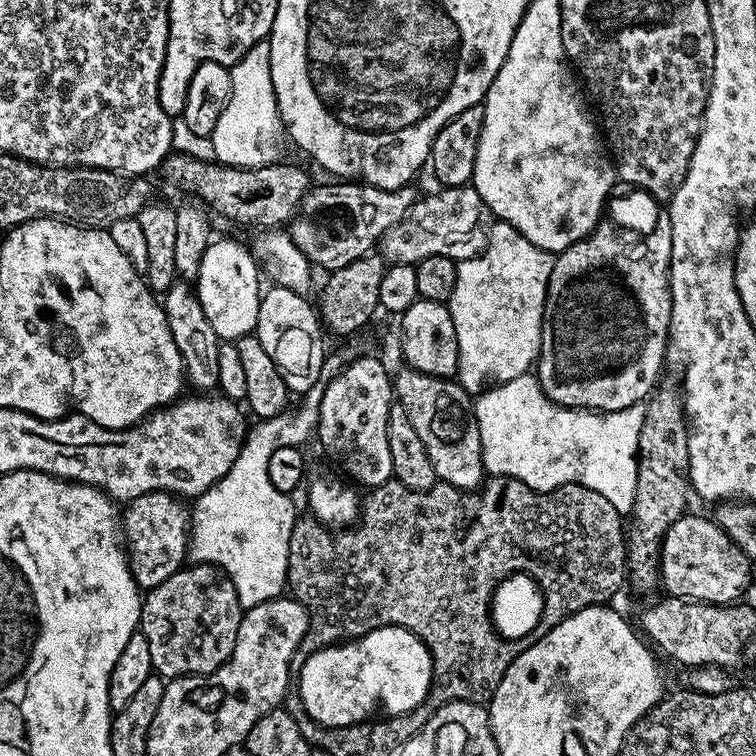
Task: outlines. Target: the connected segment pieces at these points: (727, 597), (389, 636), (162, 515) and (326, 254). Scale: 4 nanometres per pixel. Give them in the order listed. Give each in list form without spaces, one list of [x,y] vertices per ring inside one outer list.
[[[679,516],[664,532],[664,541],[660,544],[659,583],[664,584],[664,592],[676,596],[679,600],[699,600],[701,604],[719,604],[721,606],[739,601],[752,580],[752,564],[745,552],[738,550],[728,535],[725,534],[715,519],[704,516]]]
[[[386,626],[310,654],[298,680],[302,706],[310,718],[331,728],[363,724],[379,716],[401,716],[419,706],[432,684],[432,656],[405,628]]]
[[[171,492],[142,494],[138,498],[127,501],[125,508],[128,509],[123,509],[122,512],[122,547],[128,553],[128,565],[132,577],[136,579],[137,588],[147,590],[166,582],[170,574],[185,567],[190,539],[190,508],[181,497],[173,496]]]
[[[359,182],[328,183],[332,184],[309,187],[290,221],[294,246],[302,250],[309,264],[317,269],[324,268],[325,273],[342,270],[342,266],[350,266],[350,262],[369,255],[379,245],[386,230],[398,226],[418,199],[418,192],[412,186],[382,190]]]

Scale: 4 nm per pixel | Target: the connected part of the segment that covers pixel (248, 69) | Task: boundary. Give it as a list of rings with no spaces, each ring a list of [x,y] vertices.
[[[267,42],[255,44],[237,64],[231,65],[232,89],[228,105],[214,126],[210,143],[215,163],[231,168],[261,168],[277,163],[280,156],[280,139],[286,136],[280,123],[280,111],[270,78],[270,46]]]

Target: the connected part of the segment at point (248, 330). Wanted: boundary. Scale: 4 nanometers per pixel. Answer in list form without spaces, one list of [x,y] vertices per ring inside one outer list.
[[[220,238],[213,239],[206,254],[202,254],[202,270],[198,270],[194,287],[197,298],[202,302],[202,310],[206,310],[206,318],[210,318],[210,326],[214,326],[214,334],[221,341],[235,342],[255,333],[262,295],[262,272],[257,257],[253,253],[252,256],[238,241]]]

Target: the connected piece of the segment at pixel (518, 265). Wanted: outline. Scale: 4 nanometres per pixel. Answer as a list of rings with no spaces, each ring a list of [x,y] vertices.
[[[496,222],[488,229],[484,251],[457,263],[458,282],[447,305],[458,334],[456,376],[469,394],[510,382],[535,365],[553,259],[553,253],[534,246],[514,226]]]

